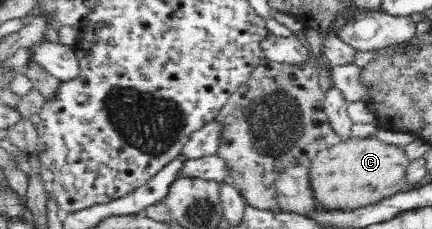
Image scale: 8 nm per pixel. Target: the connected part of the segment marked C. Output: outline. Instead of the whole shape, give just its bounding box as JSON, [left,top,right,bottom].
[311,137,416,210]

